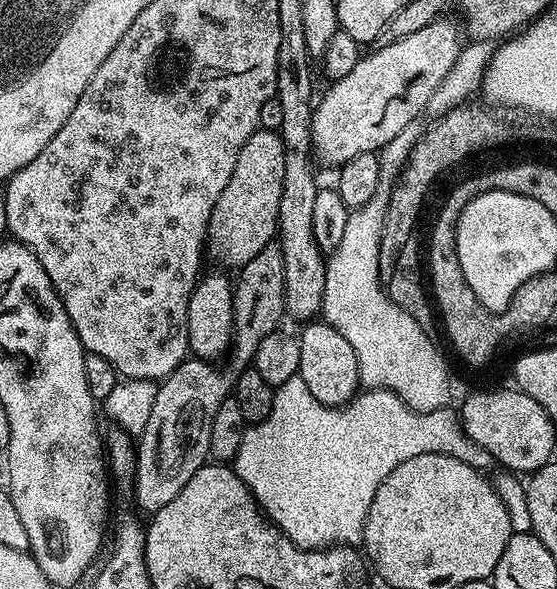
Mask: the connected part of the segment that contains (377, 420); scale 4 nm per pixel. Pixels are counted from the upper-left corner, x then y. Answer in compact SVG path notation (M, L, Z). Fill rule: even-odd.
M300 373L294 377L291 390L293 390L293 419L281 419L277 423L277 414L281 411L281 403L274 401L263 419L258 423L246 426L242 430L241 444L235 456L235 470L247 485L247 489L253 495L253 500L260 507L262 515L270 520L273 526L281 530L297 547L320 549L322 547L360 544L365 538L365 518L371 509L371 501L375 501L375 492L379 490L379 485L383 485L383 481L387 481L387 473L391 473L391 469L399 469L399 465L403 465L403 461L407 461L411 457L419 457L423 453L439 453L440 455L455 457L478 469L494 466L495 460L491 457L491 453L487 453L487 449L475 445L475 441L471 441L471 437L467 437L467 433L461 427L461 420L456 410L413 411L403 400L395 397L395 393L370 391L368 389L354 395L348 403L342 403L340 407L328 407L319 401L315 401L315 397L311 397L311 389L307 389L303 385L303 377Z

